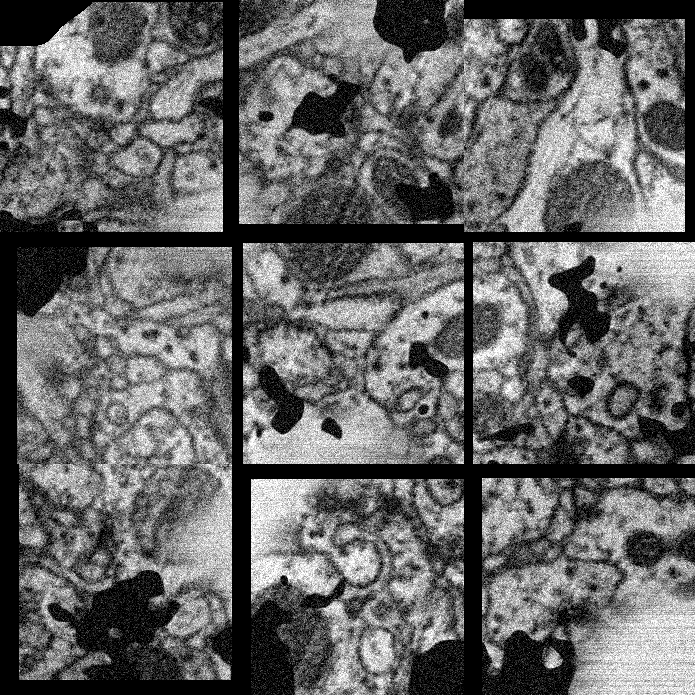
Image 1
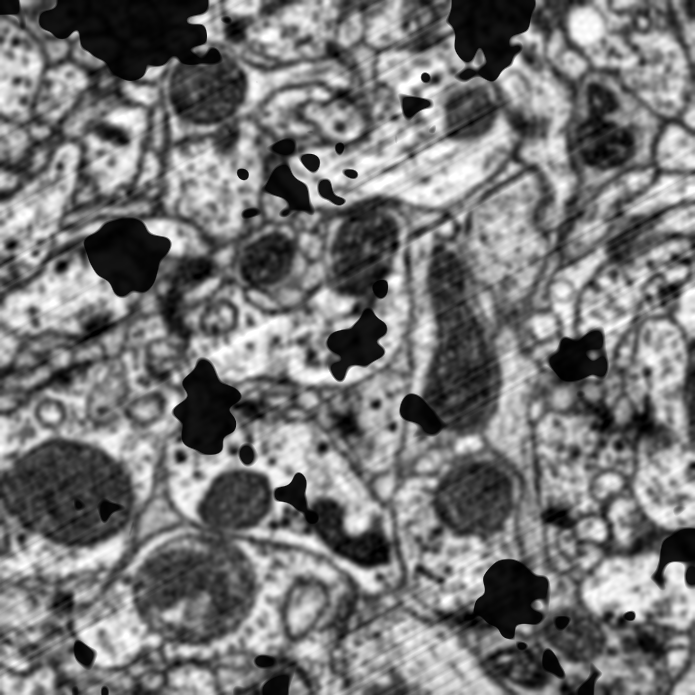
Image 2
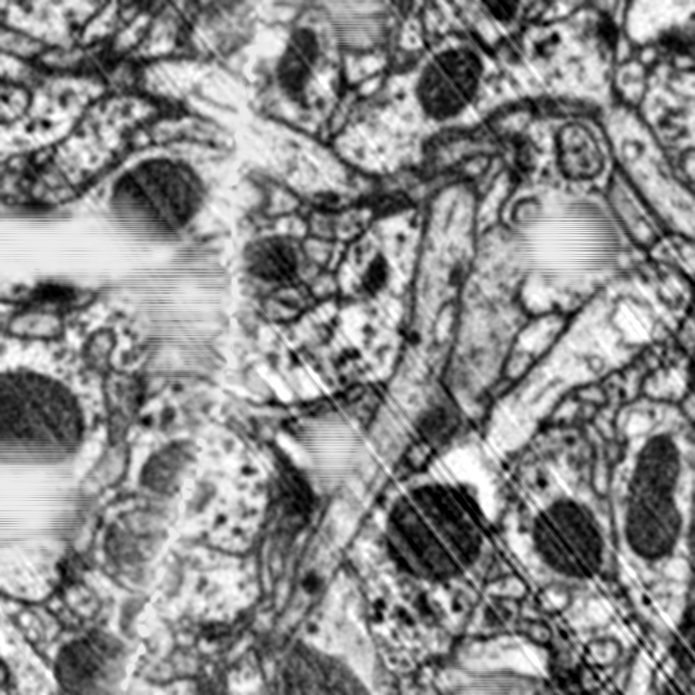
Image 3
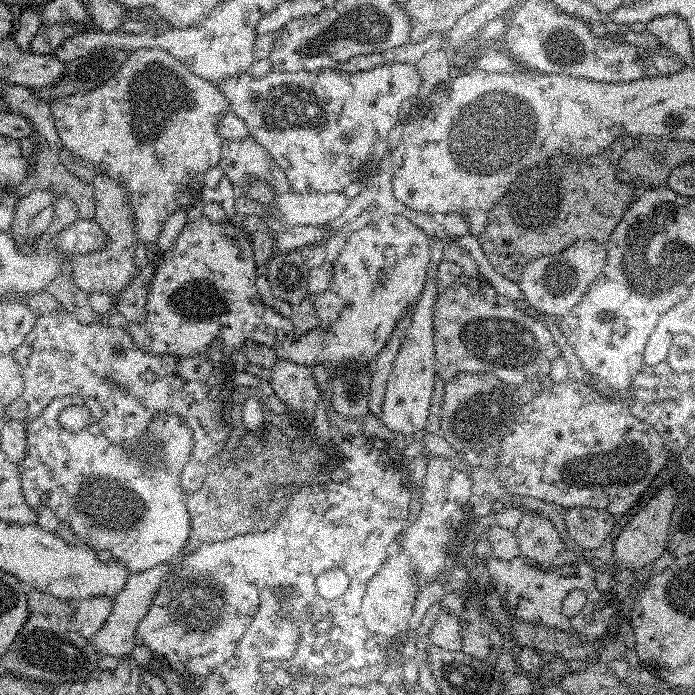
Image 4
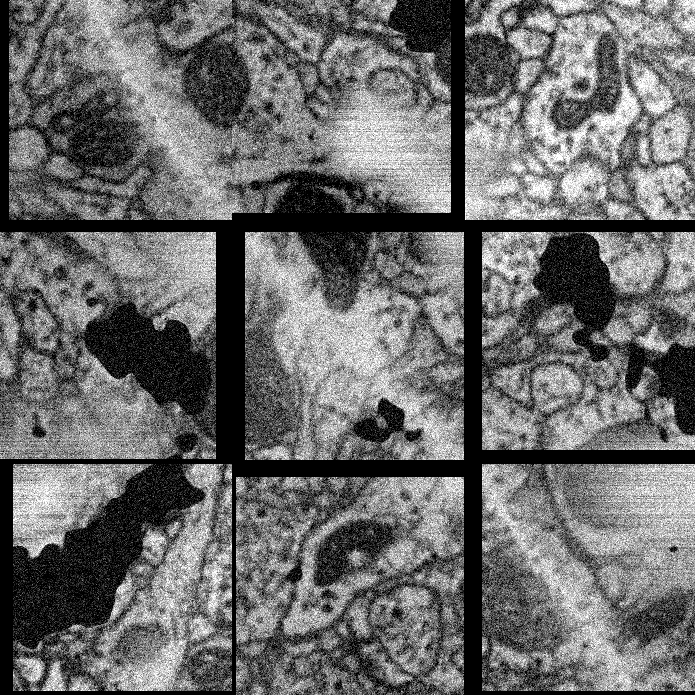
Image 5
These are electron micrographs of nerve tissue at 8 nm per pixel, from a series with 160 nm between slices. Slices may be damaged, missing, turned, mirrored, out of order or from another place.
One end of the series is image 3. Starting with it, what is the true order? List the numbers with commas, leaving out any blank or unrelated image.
3, 2, 5, 1, 4

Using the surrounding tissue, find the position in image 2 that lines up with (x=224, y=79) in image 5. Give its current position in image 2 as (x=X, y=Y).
(x=470, y=102)

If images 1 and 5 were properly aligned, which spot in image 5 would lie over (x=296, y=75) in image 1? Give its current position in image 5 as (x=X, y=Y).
(x=68, y=403)

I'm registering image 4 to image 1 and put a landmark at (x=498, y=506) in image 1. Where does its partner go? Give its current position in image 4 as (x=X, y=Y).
(x=205, y=282)

